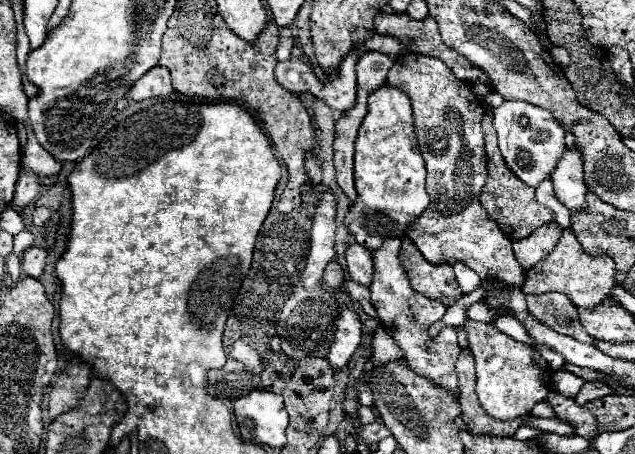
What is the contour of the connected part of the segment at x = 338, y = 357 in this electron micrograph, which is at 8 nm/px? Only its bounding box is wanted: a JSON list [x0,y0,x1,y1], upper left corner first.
[326,308,362,370]

